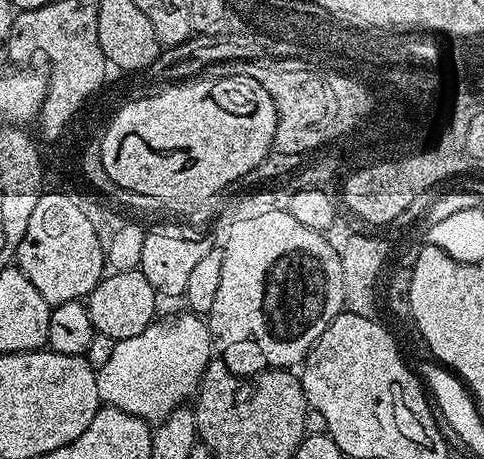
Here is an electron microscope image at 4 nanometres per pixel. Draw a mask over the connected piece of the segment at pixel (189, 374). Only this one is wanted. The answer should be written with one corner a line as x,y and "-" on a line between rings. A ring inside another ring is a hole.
188,311
182,313
182,317
177,317
174,321
158,320
139,331
139,335
131,335
131,339
117,342
107,363
103,363
103,367
97,370
99,395
105,405
113,405
119,411
127,411
150,423
160,423
175,410
182,408
188,402
185,401
188,397
190,400
196,394
203,371
214,356
215,338
210,333
208,324
198,314

